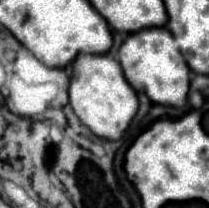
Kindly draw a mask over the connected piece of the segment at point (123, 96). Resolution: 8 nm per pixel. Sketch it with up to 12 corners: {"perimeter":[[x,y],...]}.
{"perimeter":[[83,53],[69,99],[97,137],[117,141],[139,109],[119,63]]}

